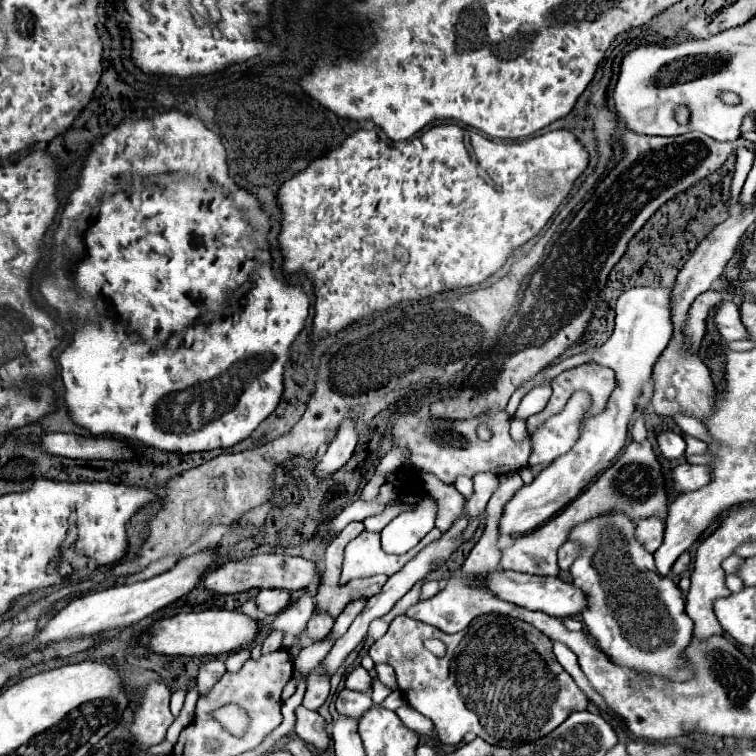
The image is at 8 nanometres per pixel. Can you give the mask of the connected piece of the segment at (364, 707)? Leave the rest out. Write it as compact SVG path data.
M342 689L336 697L336 709L338 713L342 715L348 715L348 717L362 717L368 709L372 707L372 699L368 693L362 693L362 691L352 691L352 689Z

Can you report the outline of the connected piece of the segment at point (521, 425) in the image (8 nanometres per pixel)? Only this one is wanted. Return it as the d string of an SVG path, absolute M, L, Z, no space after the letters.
M512 417L512 421L510 421L510 435L512 435L514 441L524 439L524 435L526 435L526 419Z

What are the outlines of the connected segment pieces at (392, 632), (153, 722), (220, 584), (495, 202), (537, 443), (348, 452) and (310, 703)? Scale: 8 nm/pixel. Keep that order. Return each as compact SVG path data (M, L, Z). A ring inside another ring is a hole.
M402 615L396 617L390 623L388 633L370 647L374 663L390 663L394 667L398 689L406 703L432 719L442 743L456 745L468 731L472 731L486 743L516 747L548 735L566 721L570 713L588 707L588 697L556 661L552 641L542 631L524 621L502 615L480 615L476 619L478 633L472 633L468 627L460 633L448 635L432 625ZM464 637L478 641L478 655L474 653L474 643L464 643ZM426 639L440 639L446 645L446 655L436 657L430 653L424 647ZM468 647L470 651L458 653ZM458 673L464 675L466 685L456 683L456 679L462 679Z
M150 681L144 689L142 701L134 711L132 723L128 727L130 737L140 749L158 745L166 737L166 729L172 725L174 717L170 713L170 687L162 681Z
M252 555L236 561L228 561L220 567L210 567L202 575L204 589L218 593L218 595L232 595L250 589L286 589L286 591L302 591L310 583L318 585L320 573L316 565L302 557L288 557L288 555Z
M439 124L432 126L420 137L412 137L408 141L384 141L378 137L376 131L360 129L356 135L350 135L332 155L324 159L316 159L308 171L302 171L300 175L288 179L282 183L278 191L278 203L282 207L282 233L280 233L280 247L284 253L284 271L296 273L306 271L314 281L314 295L316 295L316 315L314 315L314 339L328 337L352 321L358 321L364 315L370 315L378 309L388 309L390 305L402 301L402 299L424 299L428 295L458 289L458 287L470 287L480 285L484 279L488 279L492 273L496 273L510 253L518 247L536 237L546 221L554 215L558 205L566 199L566 195L572 189L572 183L578 179L578 175L588 165L588 153L584 147L576 141L576 137L570 131L550 131L526 141L494 141L486 139L474 131L466 131L457 125Z
M576 393L566 403L562 415L554 415L552 419L548 419L548 423L544 423L544 427L538 427L532 437L530 465L552 463L566 451L570 451L580 433L580 415L584 415L586 409L588 395Z
M344 419L336 437L334 437L334 441L328 445L328 449L320 457L320 461L316 465L316 475L320 479L324 479L324 477L332 475L334 471L338 471L352 457L356 441L358 441L356 421L354 419Z
M314 667L306 677L306 695L302 705L308 709L318 709L330 693L330 675L324 667Z

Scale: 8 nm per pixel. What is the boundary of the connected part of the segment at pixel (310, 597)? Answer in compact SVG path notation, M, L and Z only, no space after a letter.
M308 587L296 601L292 601L284 611L280 611L276 615L276 619L270 623L270 629L286 631L286 637L282 643L284 649L290 649L294 637L306 629L306 623L312 617L314 609L316 609L314 591L312 591L312 587Z

